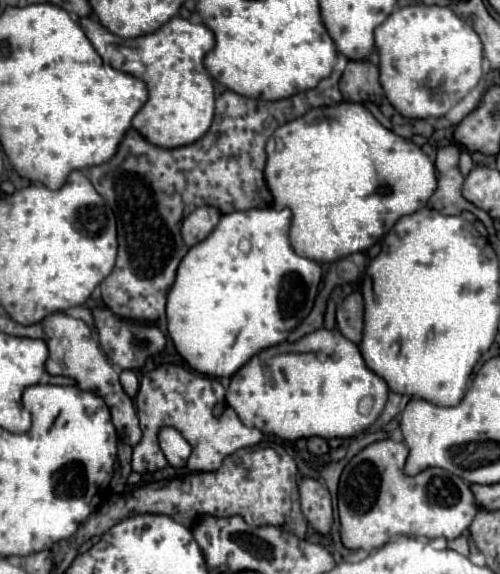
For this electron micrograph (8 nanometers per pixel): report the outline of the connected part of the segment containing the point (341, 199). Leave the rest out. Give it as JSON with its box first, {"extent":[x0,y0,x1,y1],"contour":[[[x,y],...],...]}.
{"extent":[264,103,436,263],"contour":[[[340,103],[338,107],[324,107],[322,111],[318,111],[318,119],[316,119],[316,111],[310,111],[306,117],[302,119],[296,119],[288,125],[282,125],[278,127],[272,137],[268,139],[268,145],[266,145],[266,153],[268,153],[268,163],[266,163],[266,169],[264,169],[264,175],[266,175],[266,183],[274,195],[274,209],[290,209],[292,211],[292,227],[290,227],[290,243],[292,243],[292,249],[298,253],[298,255],[304,255],[306,259],[312,259],[312,261],[318,261],[318,263],[330,263],[330,261],[336,261],[340,257],[346,257],[346,255],[352,255],[352,253],[358,253],[358,251],[366,251],[368,247],[372,247],[402,215],[410,215],[418,209],[422,209],[430,195],[436,191],[436,169],[432,165],[432,161],[422,153],[422,149],[414,143],[410,143],[408,139],[404,137],[398,137],[396,133],[388,131],[386,127],[382,127],[374,117],[372,113],[360,105],[360,103]]]}

